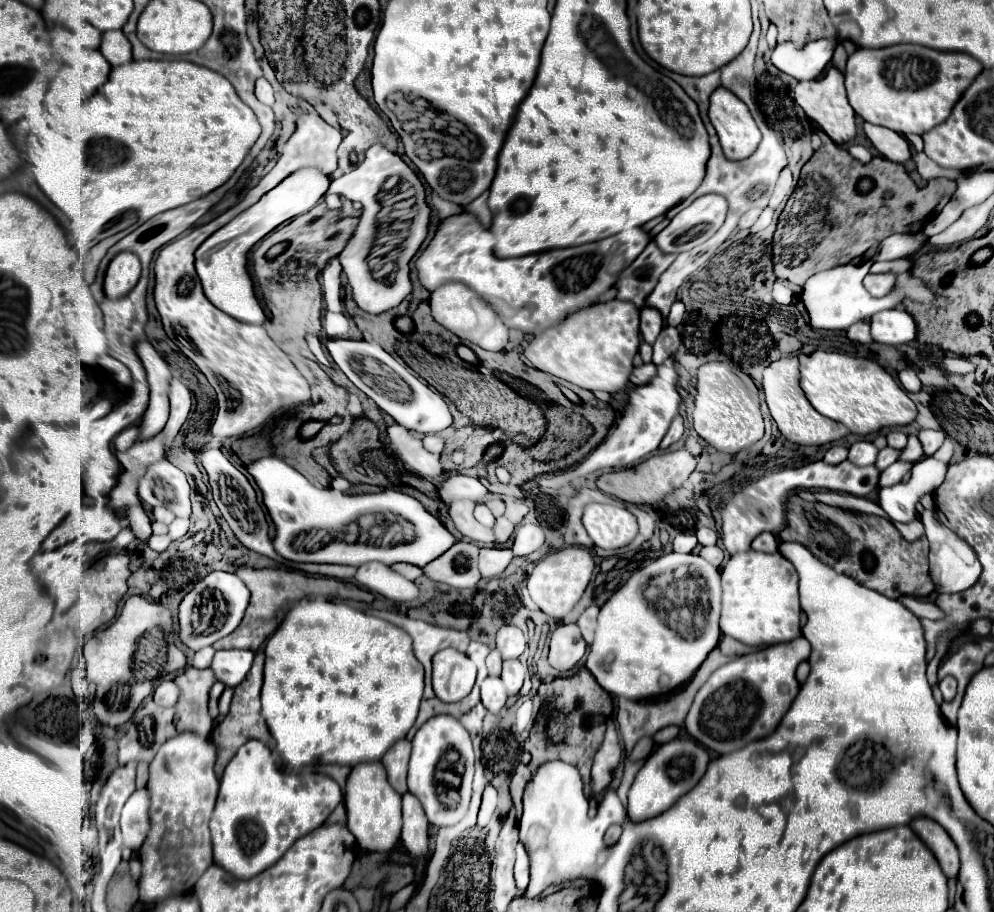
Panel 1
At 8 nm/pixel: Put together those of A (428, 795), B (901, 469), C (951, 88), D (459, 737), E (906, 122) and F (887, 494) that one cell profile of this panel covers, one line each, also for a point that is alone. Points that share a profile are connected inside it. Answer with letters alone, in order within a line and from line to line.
A D
B
C E
F

